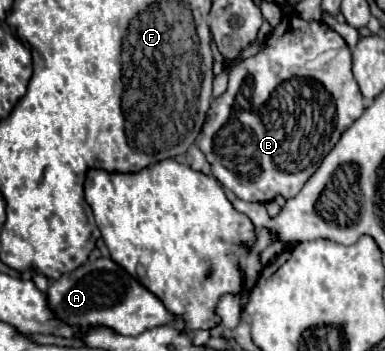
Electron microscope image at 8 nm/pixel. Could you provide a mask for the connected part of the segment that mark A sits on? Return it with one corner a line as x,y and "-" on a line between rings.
99,257
93,263
83,263
79,269
53,281
47,289
49,305
65,323
81,325
83,329
95,325
107,325
121,335
139,335
145,329
173,323
177,317
169,313
163,303
131,277
121,265
109,257

